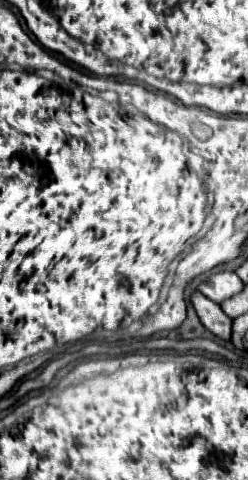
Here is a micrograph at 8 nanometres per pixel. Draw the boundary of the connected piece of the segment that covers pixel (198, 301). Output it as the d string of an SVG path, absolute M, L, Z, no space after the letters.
M194 293L192 295L192 303L196 307L196 313L202 321L202 325L212 331L216 337L230 341L232 335L232 319L220 309L218 303L208 301L208 297L204 297L202 293Z

